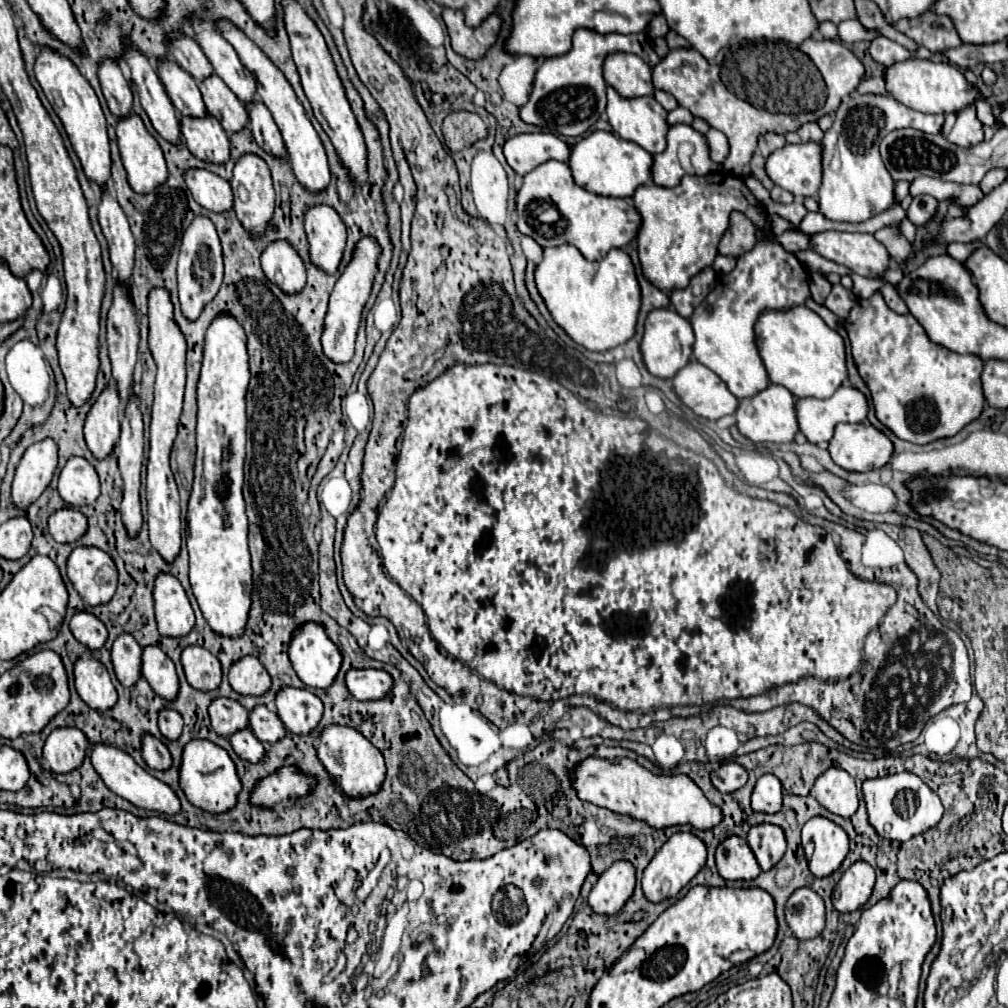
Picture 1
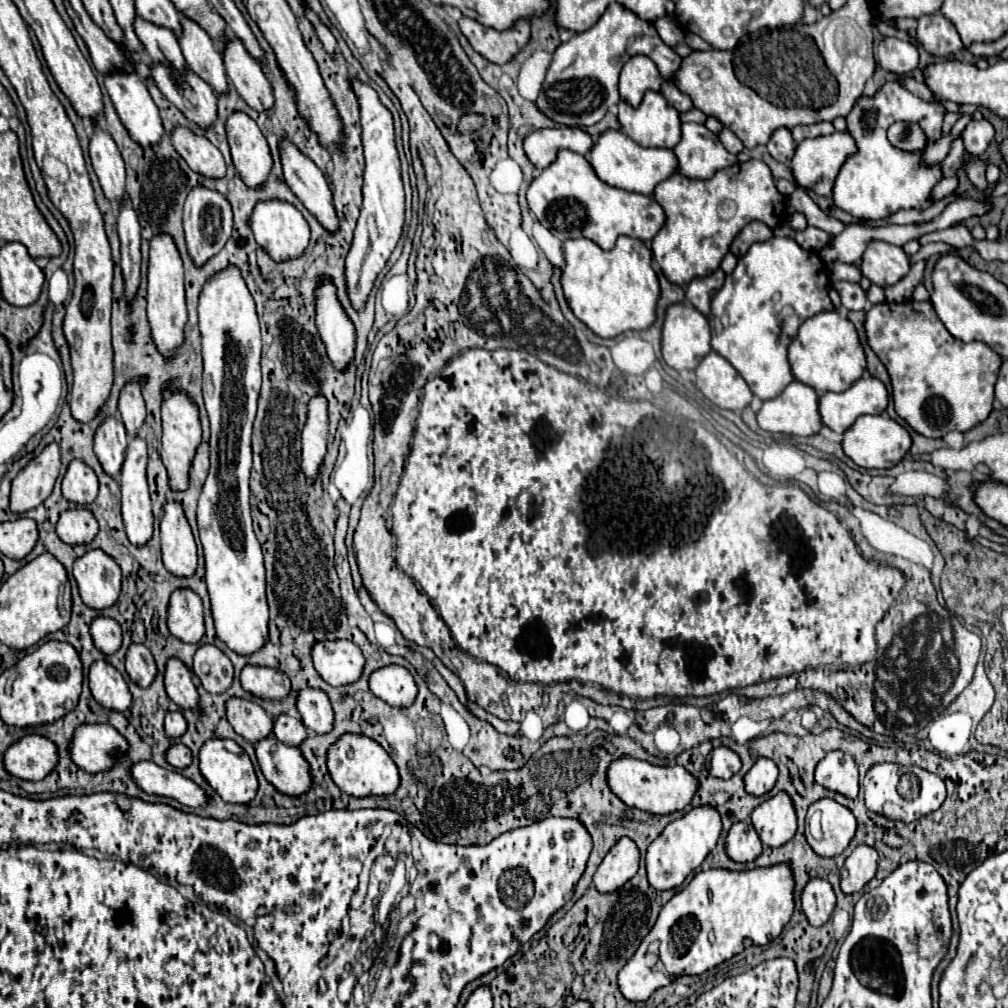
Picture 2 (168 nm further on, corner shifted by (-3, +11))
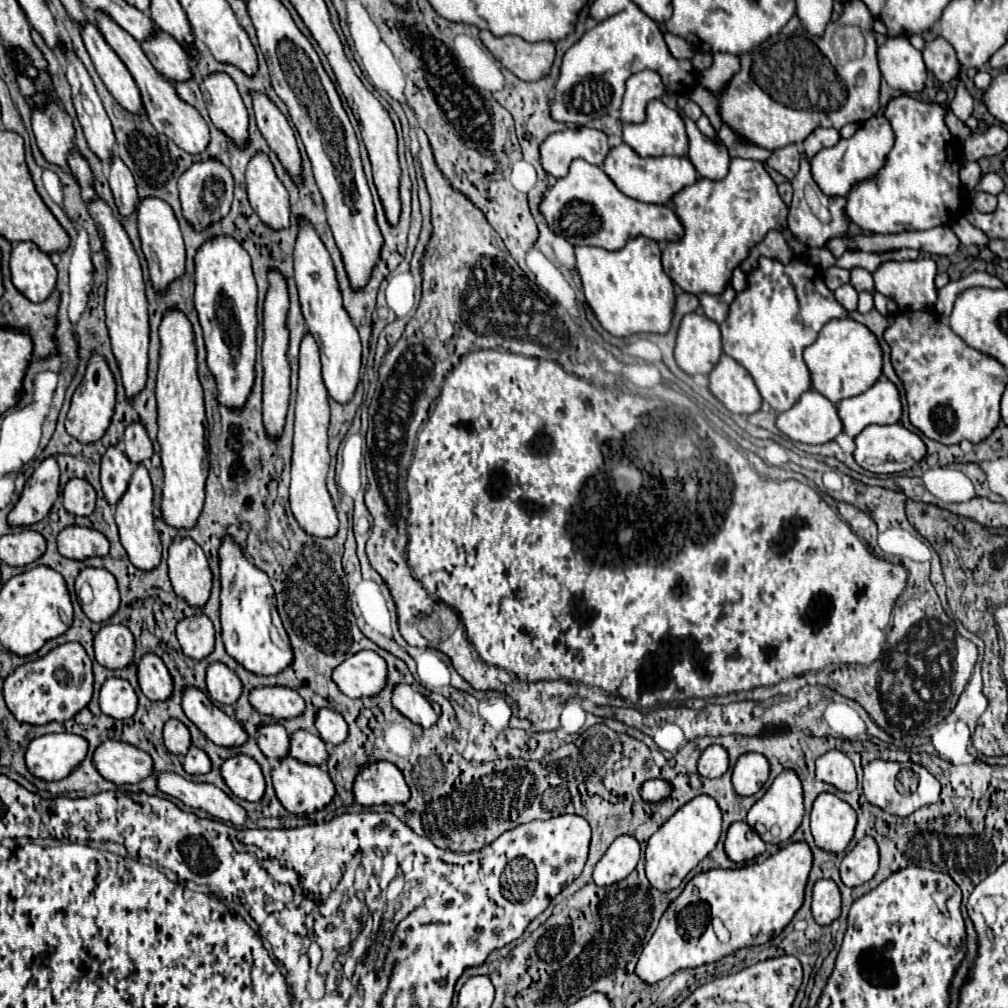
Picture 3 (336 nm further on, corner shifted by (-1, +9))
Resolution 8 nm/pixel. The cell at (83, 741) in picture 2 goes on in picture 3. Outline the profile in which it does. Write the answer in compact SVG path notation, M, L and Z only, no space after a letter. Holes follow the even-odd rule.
M105 741L95 749L93 763L97 771L113 781L115 785L139 783L145 777L153 775L153 759L145 751L123 743L123 741Z

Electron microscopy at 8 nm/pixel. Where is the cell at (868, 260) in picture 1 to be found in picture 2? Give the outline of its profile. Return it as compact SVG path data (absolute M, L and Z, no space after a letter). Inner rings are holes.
M869 241L865 253L861 255L861 271L879 287L895 285L909 269L909 257L903 249L885 241Z

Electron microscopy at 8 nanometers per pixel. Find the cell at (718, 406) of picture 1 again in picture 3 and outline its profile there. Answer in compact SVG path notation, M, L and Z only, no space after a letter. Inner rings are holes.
M721 355L709 373L709 389L731 413L751 415L759 411L763 403L749 371L727 355Z

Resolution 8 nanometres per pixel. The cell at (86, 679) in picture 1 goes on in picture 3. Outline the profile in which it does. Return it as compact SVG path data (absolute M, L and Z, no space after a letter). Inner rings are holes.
M111 677L101 687L101 711L113 719L131 719L137 711L137 695L129 681Z

